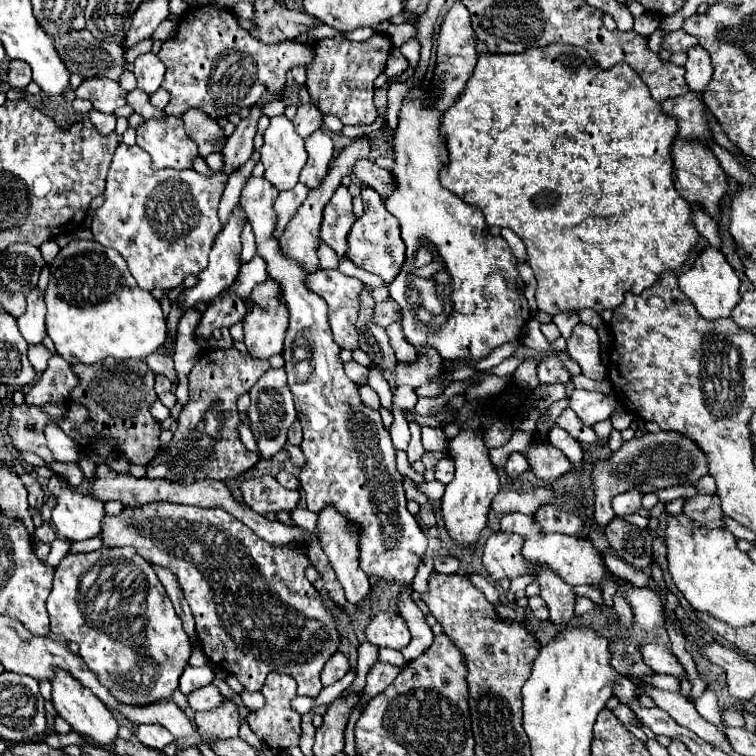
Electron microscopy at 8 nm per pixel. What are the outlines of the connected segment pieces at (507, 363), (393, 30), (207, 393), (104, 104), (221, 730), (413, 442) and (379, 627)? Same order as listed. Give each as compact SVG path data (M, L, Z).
M511 356L501 362L499 365L486 370L485 374L487 375L497 375L497 376L505 376L505 375L513 375L518 366L522 363L521 358L517 358Z
M408 23L390 25L390 27L388 27L388 37L392 39L394 47L400 47L400 45L406 43L408 39L416 37L416 27L414 27L414 25L408 25Z
M206 349L200 359L196 361L194 369L190 371L190 399L184 405L184 409L178 415L178 427L174 431L174 437L166 447L160 447L152 463L146 465L146 477L148 479L166 479L174 483L184 483L190 485L200 479L236 479L242 473L250 471L258 461L258 453L248 451L242 441L238 439L236 425L240 423L238 411L236 411L236 399L242 393L248 393L250 387L270 369L270 363L264 359L252 359L242 355L238 349Z
M86 79L76 89L80 99L88 99L94 109L102 113L114 113L118 107L126 105L126 91L112 79Z
M226 699L226 703L218 709L196 713L196 727L202 741L208 743L238 737L238 707Z
M410 423L410 431L412 431L412 439L410 439L406 453L408 453L409 463L413 464L424 455L424 449L422 449L422 441L420 441L420 425Z
M380 611L366 627L366 637L378 647L402 649L410 643L410 631L400 613Z

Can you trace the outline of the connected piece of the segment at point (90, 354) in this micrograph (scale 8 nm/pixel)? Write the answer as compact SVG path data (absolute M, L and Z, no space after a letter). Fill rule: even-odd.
M72 239L60 249L56 259L48 263L50 283L44 291L44 301L48 305L46 329L48 337L54 341L54 347L60 357L68 363L96 363L104 357L118 359L144 359L154 353L166 339L166 321L162 315L160 303L144 289L140 289L130 275L126 261L114 249L106 249L96 241Z

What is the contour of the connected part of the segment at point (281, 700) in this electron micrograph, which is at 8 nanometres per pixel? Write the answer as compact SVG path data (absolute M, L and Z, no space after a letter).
M270 673L264 687L262 687L262 695L266 697L266 705L258 711L250 711L250 715L248 715L250 729L258 735L258 739L264 745L268 745L272 749L288 749L292 745L298 745L300 735L302 735L300 715L290 707L290 699L296 697L294 679L284 673Z

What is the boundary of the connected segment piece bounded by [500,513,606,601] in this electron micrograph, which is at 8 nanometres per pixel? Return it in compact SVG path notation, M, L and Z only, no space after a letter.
M524 513L504 515L502 521L500 521L500 531L518 533L518 535L524 537L522 555L532 565L532 571L528 575L524 575L524 577L520 575L518 579L512 581L512 585L508 589L508 601L514 601L516 591L522 591L530 583L534 583L536 575L542 567L548 567L550 571L554 571L568 585L590 585L590 587L600 589L600 583L606 577L606 565L604 565L602 555L592 547L592 543L588 539L572 537L572 535L564 535L564 533L544 533L544 531L540 531L540 525L536 525L536 519L532 515L524 515Z

